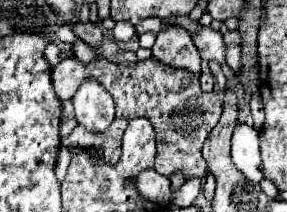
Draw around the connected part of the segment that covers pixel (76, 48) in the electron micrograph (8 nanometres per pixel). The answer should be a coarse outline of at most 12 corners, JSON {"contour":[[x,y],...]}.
{"contour":[[77,38],[74,56],[85,64],[100,56]]}

